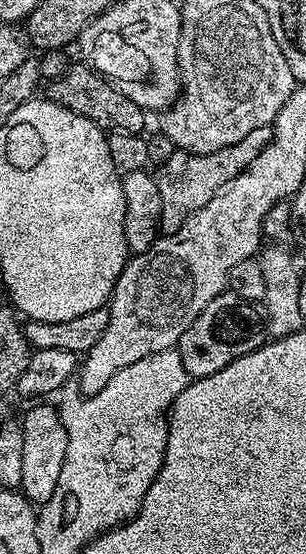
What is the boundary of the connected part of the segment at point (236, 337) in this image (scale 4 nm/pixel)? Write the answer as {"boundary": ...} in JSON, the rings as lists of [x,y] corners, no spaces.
{"boundary":[[[224,292],[208,300],[208,308],[204,308],[204,312],[200,312],[200,316],[188,324],[176,349],[180,360],[184,360],[184,372],[188,372],[191,379],[196,379],[212,376],[212,372],[220,372],[220,368],[234,365],[240,356],[248,356],[248,352],[260,348],[267,340],[263,311],[255,303]]]}

